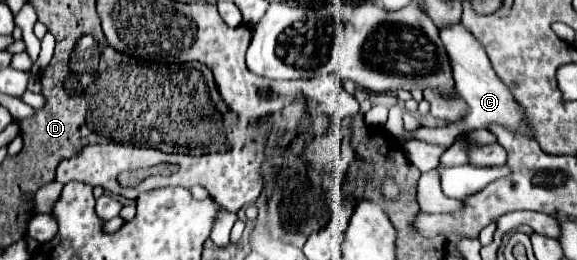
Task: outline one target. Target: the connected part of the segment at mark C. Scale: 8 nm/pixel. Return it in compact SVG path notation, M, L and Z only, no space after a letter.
M459 23L459 25L453 25L453 27L441 29L441 41L443 41L443 45L445 45L445 49L447 49L447 53L451 57L455 91L469 105L469 117L461 125L451 125L451 127L445 127L445 129L420 126L409 133L404 129L401 116L402 109L395 105L389 109L384 129L394 137L413 135L415 139L423 139L423 141L431 143L431 145L441 145L441 147L453 145L455 137L459 133L463 133L463 131L489 127L491 123L499 123L499 125L511 129L513 133L519 133L519 135L525 135L525 137L533 137L533 129L531 129L531 123L525 117L525 109L515 101L515 97L511 95L507 85L503 85L503 81L499 81L497 73L493 73L493 67L491 67L491 63L489 63L489 59L485 55L485 49L477 43L477 39Z

